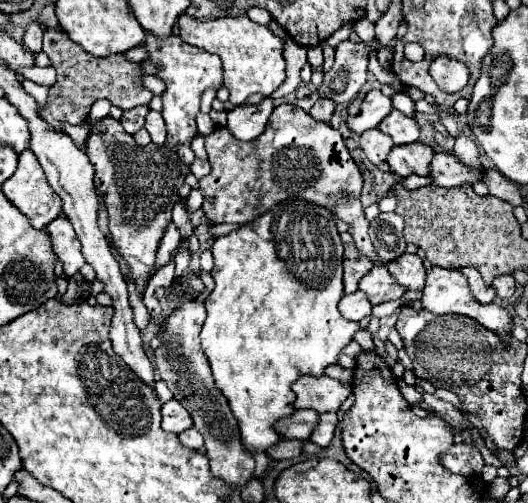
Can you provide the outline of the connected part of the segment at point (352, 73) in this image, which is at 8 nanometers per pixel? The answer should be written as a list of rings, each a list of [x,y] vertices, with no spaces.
[[[342,40],[336,46],[336,62],[320,84],[320,96],[332,98],[334,102],[352,100],[366,82],[368,52],[370,50],[364,44]]]

